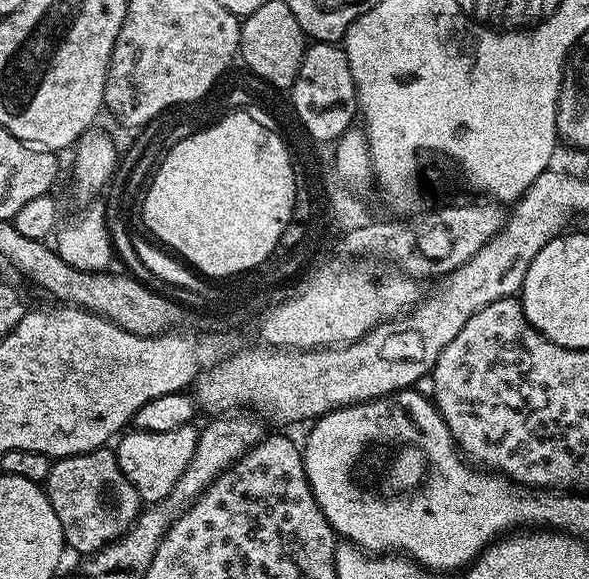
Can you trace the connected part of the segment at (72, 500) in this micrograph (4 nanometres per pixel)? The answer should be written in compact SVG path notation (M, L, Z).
M103 447L75 457L57 458L44 482L46 498L52 503L52 511L56 511L56 519L60 519L67 546L81 555L95 553L125 535L140 512L136 487L120 471L117 452L108 450Z

